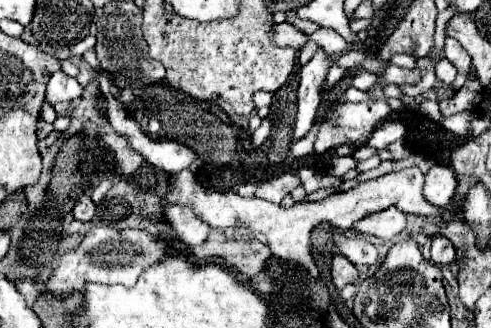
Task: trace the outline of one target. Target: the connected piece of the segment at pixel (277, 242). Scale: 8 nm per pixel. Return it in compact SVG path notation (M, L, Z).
M418 166L400 170L400 172L390 172L386 176L368 180L358 184L356 188L340 194L332 194L320 202L298 202L290 208L284 208L280 204L262 200L262 198L242 198L236 192L218 192L212 188L205 188L195 179L195 175L185 169L176 174L170 174L168 180L168 190L166 190L166 202L168 204L178 204L178 206L190 206L204 222L216 226L216 228L226 228L226 226L244 226L252 228L256 232L262 232L268 238L270 252L286 262L298 264L306 268L312 276L318 276L318 268L314 266L314 260L310 258L310 232L314 226L328 222L340 230L348 230L354 226L354 222L360 222L366 218L366 214L376 214L378 210L386 210L388 206L396 206L402 212L410 214L420 214L426 218L442 218L446 222L452 220L462 220L462 214L454 214L444 208L436 208L428 204L422 196L422 186L424 186L424 174L420 172Z

